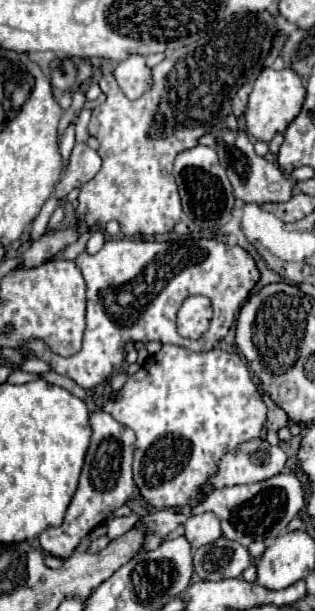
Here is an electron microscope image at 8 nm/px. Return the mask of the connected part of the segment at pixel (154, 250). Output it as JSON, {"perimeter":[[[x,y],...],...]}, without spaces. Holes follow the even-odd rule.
{"perimeter":[[[128,238],[106,240],[98,254],[80,254],[76,258],[76,266],[86,280],[88,298],[82,350],[70,358],[60,358],[40,340],[24,344],[22,350],[42,358],[54,372],[72,378],[84,390],[102,384],[124,364],[124,346],[128,342],[156,340],[160,344],[186,346],[194,352],[212,350],[228,334],[240,306],[260,280],[258,266],[248,250],[238,244],[228,246],[216,238],[172,242],[144,242]],[[190,294],[206,294],[214,310],[210,328],[200,340],[186,340],[176,332],[178,306],[182,306]]]}

